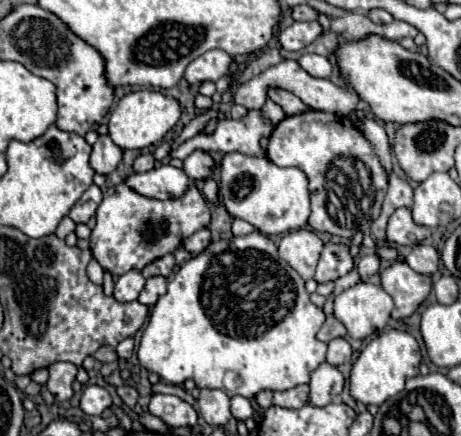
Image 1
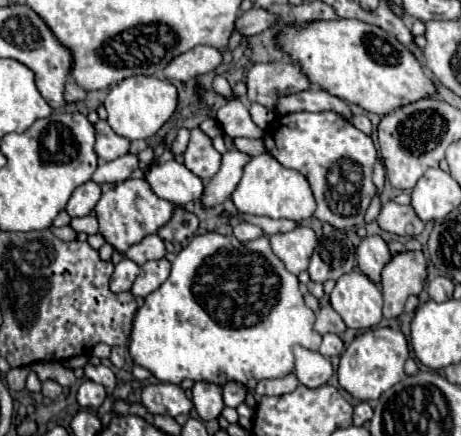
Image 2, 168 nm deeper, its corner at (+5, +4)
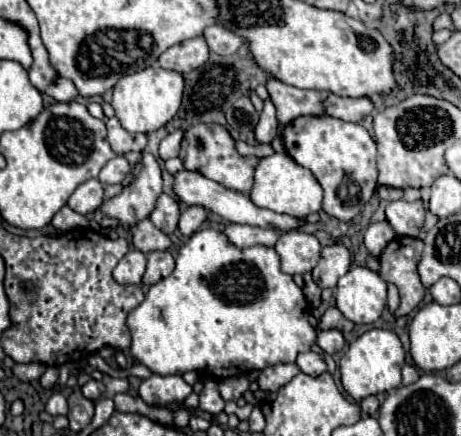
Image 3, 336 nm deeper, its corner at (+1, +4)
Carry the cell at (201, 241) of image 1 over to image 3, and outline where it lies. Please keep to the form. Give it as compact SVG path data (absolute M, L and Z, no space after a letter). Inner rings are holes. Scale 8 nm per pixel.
M159 194L157 204L151 212L151 222L163 232L163 234L171 234L177 230L177 222L179 222L179 206L173 198L169 198L167 194Z

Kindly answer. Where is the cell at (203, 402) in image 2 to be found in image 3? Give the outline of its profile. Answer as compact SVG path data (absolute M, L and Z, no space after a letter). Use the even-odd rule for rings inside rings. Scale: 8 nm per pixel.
M207 380L203 392L199 394L199 408L209 412L209 414L219 414L223 410L223 406L225 406L225 402L223 402L223 398L219 394L217 382L215 380Z

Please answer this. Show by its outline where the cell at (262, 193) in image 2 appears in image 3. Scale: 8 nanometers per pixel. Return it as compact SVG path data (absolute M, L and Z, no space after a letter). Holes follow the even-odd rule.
M273 154L269 158L261 158L261 162L255 170L255 184L253 184L253 190L249 196L261 208L291 214L295 218L305 218L313 212L321 210L323 190L321 190L317 178L307 168L295 164L295 160L291 160L291 156Z

